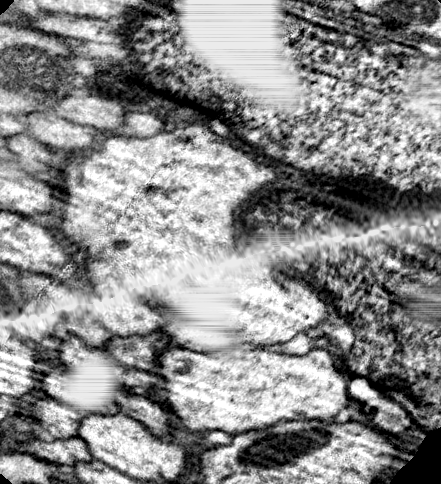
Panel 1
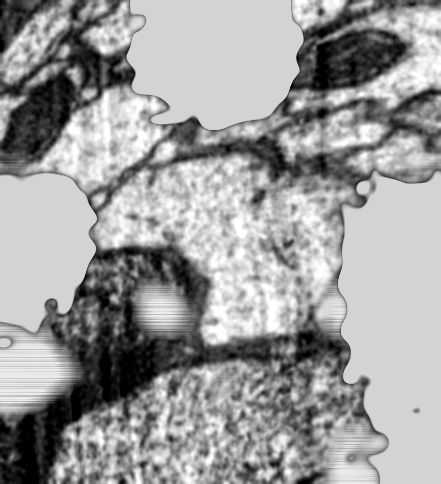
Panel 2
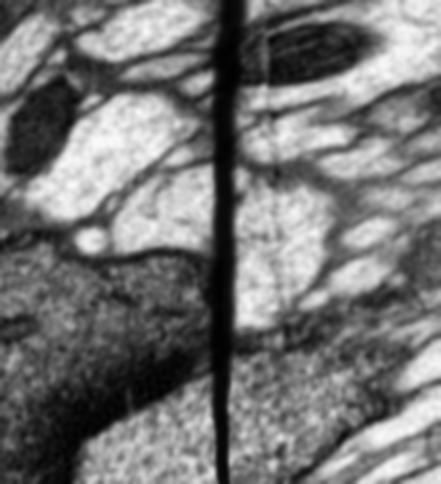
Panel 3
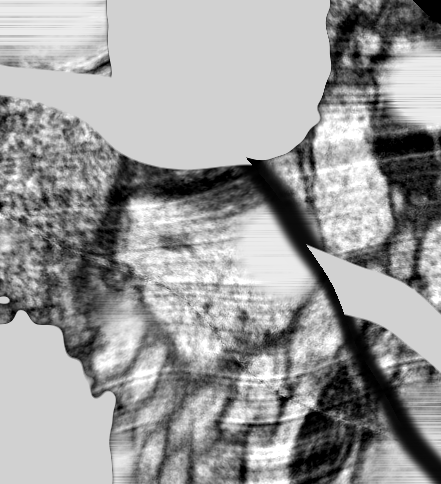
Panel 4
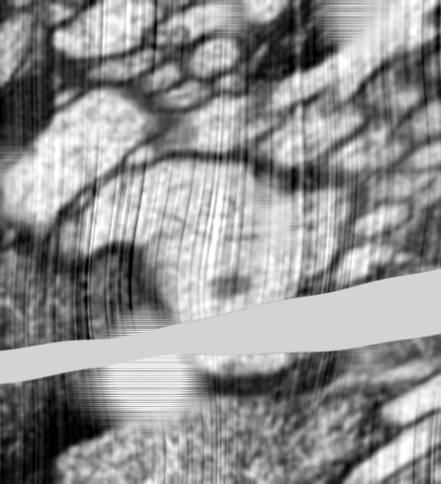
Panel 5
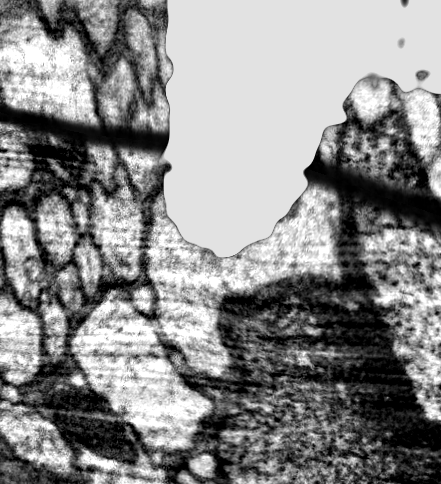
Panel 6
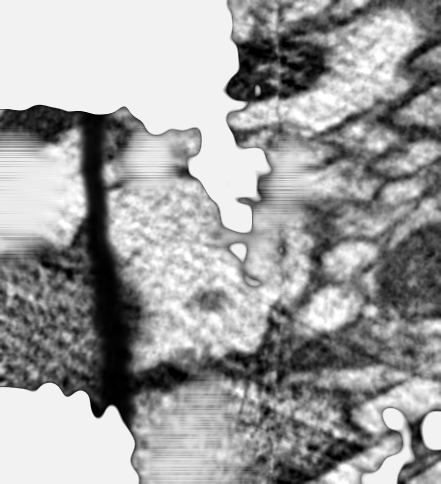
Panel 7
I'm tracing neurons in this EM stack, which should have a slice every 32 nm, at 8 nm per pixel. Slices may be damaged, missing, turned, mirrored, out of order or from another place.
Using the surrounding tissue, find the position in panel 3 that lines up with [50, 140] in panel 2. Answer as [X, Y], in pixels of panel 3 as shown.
[60, 146]

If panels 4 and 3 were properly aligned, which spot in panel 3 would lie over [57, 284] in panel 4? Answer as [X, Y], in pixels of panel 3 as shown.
[323, 358]

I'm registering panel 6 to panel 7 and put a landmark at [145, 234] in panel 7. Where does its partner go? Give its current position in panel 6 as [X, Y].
[206, 274]

